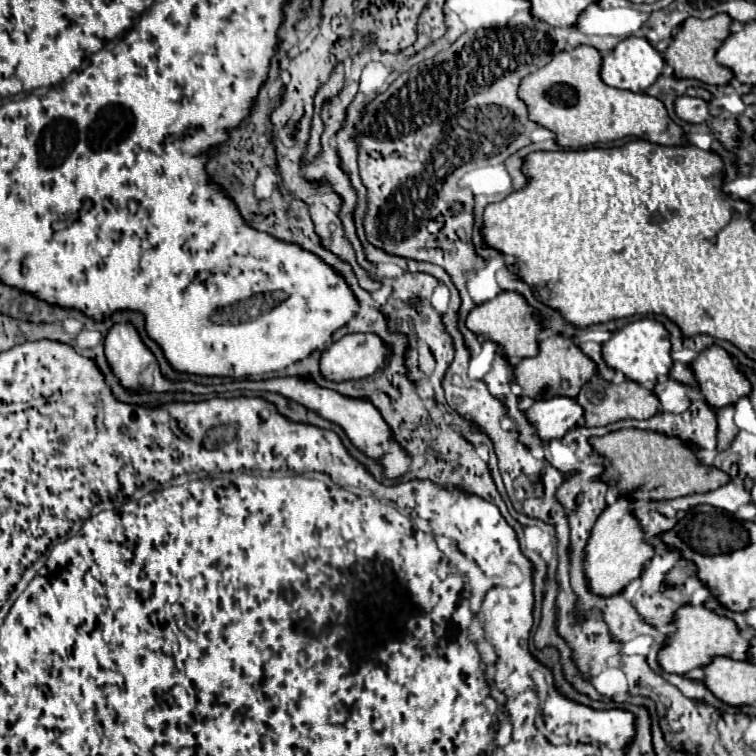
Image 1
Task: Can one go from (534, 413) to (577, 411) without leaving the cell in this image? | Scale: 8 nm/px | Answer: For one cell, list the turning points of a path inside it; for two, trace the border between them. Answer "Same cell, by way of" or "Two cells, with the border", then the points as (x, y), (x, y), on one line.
Same cell, by way of (556, 413)

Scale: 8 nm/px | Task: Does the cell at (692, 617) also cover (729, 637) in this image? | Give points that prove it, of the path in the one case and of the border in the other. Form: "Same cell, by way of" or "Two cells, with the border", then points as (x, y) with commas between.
Same cell, by way of (712, 624)

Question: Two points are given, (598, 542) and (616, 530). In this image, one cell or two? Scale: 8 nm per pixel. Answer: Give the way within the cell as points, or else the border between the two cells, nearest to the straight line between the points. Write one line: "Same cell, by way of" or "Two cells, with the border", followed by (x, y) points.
Same cell, by way of (607, 538)

